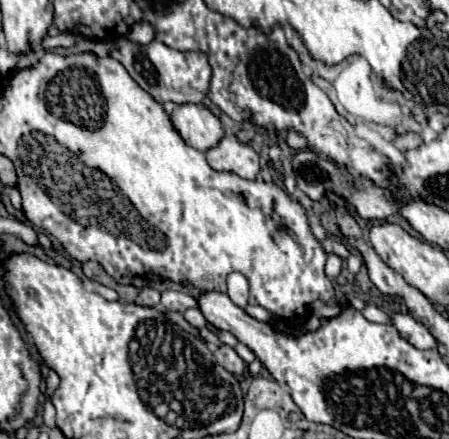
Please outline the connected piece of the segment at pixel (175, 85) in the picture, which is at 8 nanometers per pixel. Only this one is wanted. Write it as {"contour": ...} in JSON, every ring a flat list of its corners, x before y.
{"contour":[[126,36,118,38,114,42,118,50,120,64,128,70,132,80,146,90,156,102,174,102,174,104,202,104,210,90,210,78,212,78,212,66,208,62,208,56,204,52,180,52,172,50,166,44,152,40,148,46,136,44,128,40]]}

